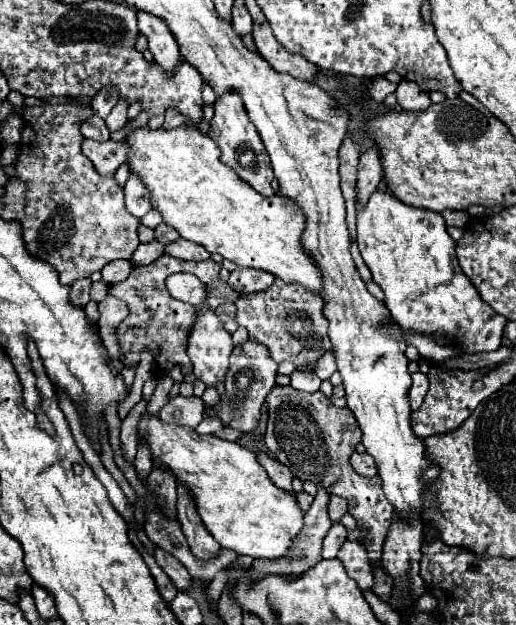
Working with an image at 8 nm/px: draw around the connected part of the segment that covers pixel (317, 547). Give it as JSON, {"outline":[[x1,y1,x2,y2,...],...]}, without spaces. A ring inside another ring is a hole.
{"outline":[[319,489,311,509,305,513,305,527,301,535,297,535,297,543,293,543,293,559,257,559,251,565,251,579,263,579,265,573,289,573,301,575,309,571,317,561,321,561,323,539,331,527,331,519,327,515,329,493]]}

